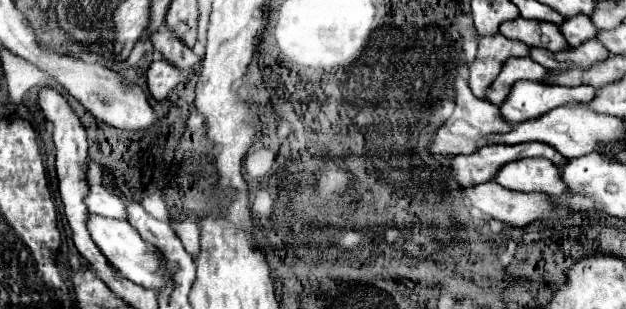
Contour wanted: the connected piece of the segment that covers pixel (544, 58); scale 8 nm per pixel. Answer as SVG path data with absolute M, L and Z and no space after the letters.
M590 40L590 42L582 42L582 46L570 48L570 50L562 50L558 54L552 54L548 50L538 50L538 48L530 48L528 54L534 62L542 64L544 68L586 68L592 66L594 62L600 62L602 58L608 58L608 50L602 48L600 42Z

